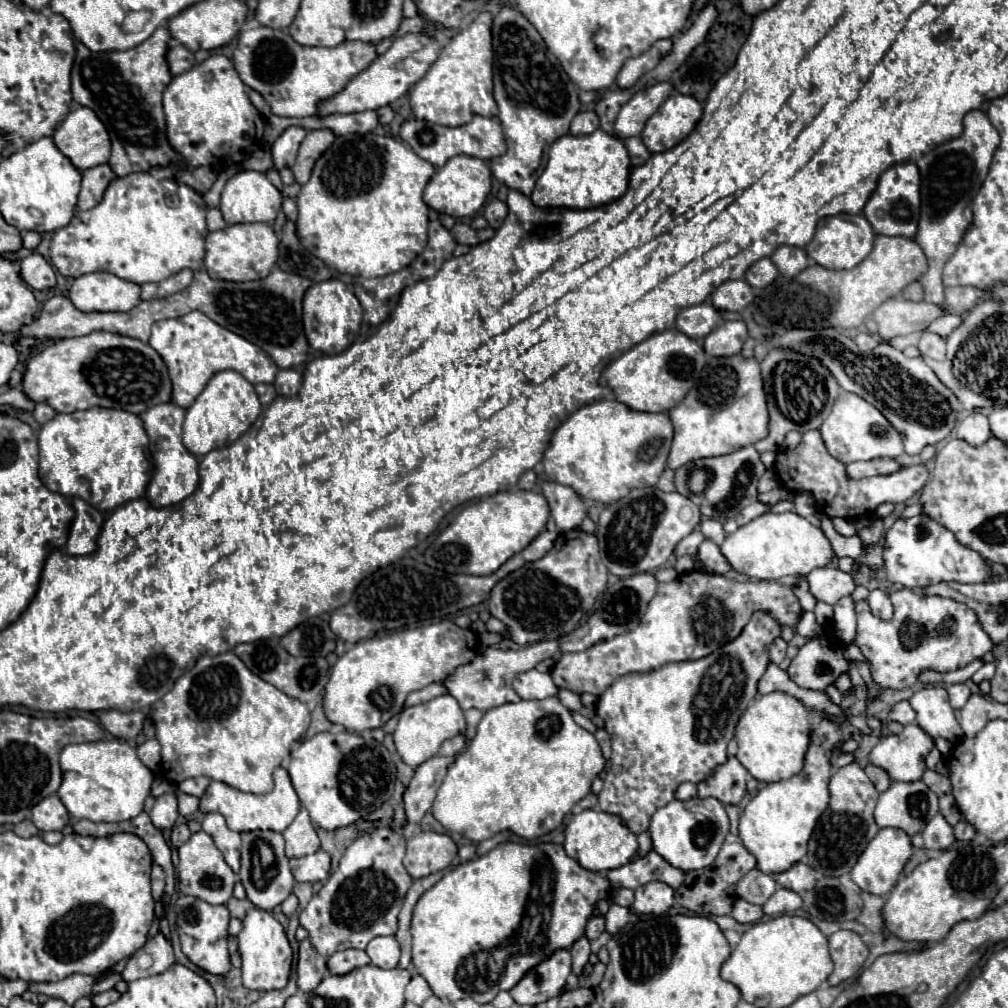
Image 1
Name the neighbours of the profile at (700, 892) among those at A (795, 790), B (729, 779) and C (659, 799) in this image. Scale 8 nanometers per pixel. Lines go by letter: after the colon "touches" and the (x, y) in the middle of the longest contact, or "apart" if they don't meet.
A: touches (748, 851)
B: apart
C: apart

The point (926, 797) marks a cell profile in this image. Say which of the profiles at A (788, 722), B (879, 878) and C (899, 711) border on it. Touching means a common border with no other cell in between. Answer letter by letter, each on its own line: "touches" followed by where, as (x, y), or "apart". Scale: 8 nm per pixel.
A: apart
B: touches (898, 829)
C: apart

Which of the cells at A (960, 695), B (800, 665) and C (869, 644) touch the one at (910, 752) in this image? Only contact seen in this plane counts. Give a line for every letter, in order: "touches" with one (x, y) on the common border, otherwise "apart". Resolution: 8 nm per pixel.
A: apart
B: apart
C: apart

